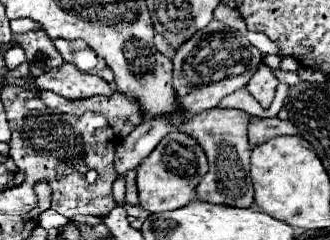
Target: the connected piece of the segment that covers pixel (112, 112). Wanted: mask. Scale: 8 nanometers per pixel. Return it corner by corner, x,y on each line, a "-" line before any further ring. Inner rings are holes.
113,89
111,97
95,95
95,97
79,99
79,101
59,97
51,91
47,91
47,93
41,91
41,99
49,109
53,109
53,111
57,109
57,111
69,113
69,115
83,115
85,111
103,113
119,137
125,137
127,133
131,133
131,129
135,129
143,119
143,111
141,111
139,103
135,99
129,99
125,93
119,93
117,89

